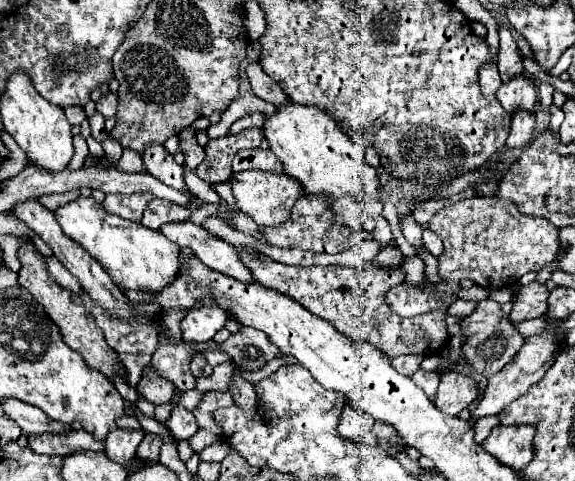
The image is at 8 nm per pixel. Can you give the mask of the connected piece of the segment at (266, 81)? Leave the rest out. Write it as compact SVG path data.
M258 63L248 65L246 75L248 75L248 79L250 79L252 91L254 91L260 99L272 103L274 107L284 107L284 105L290 103L288 95L280 89L280 85L278 85L272 77L268 77L268 75L262 71L262 67L260 67Z

